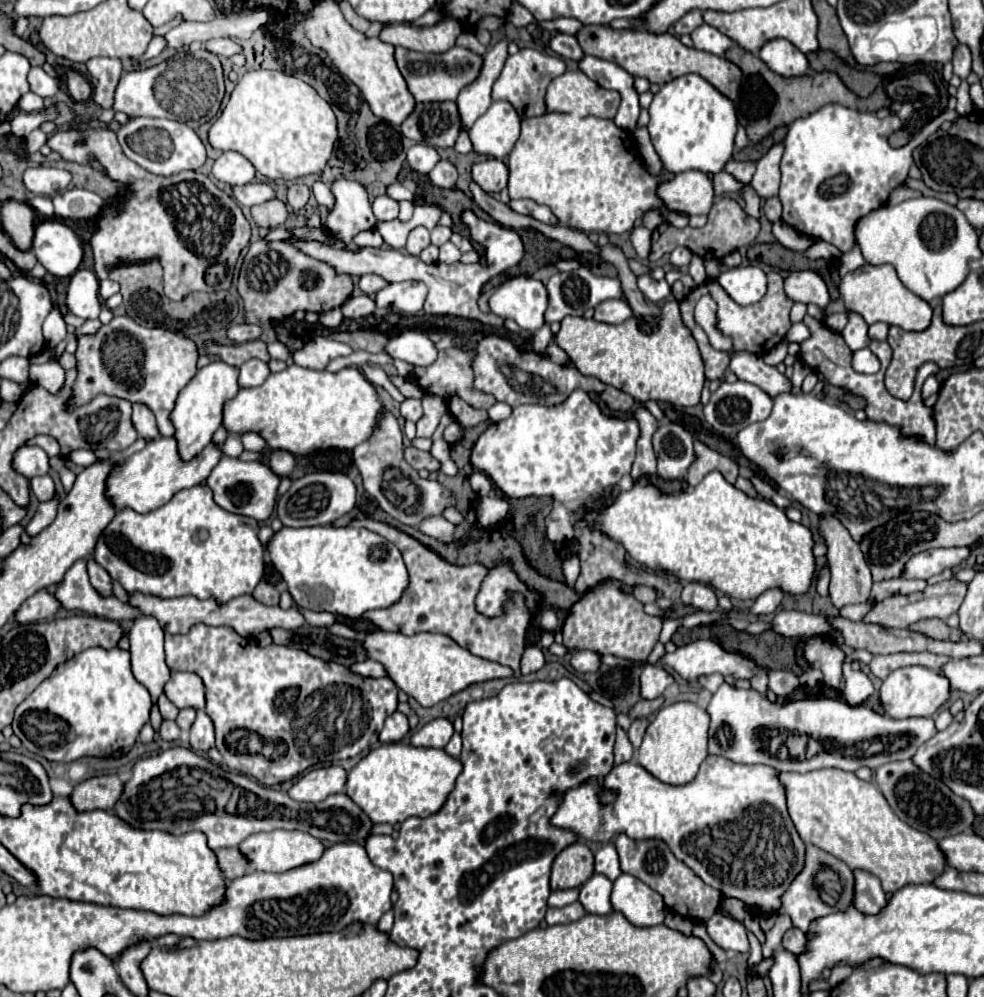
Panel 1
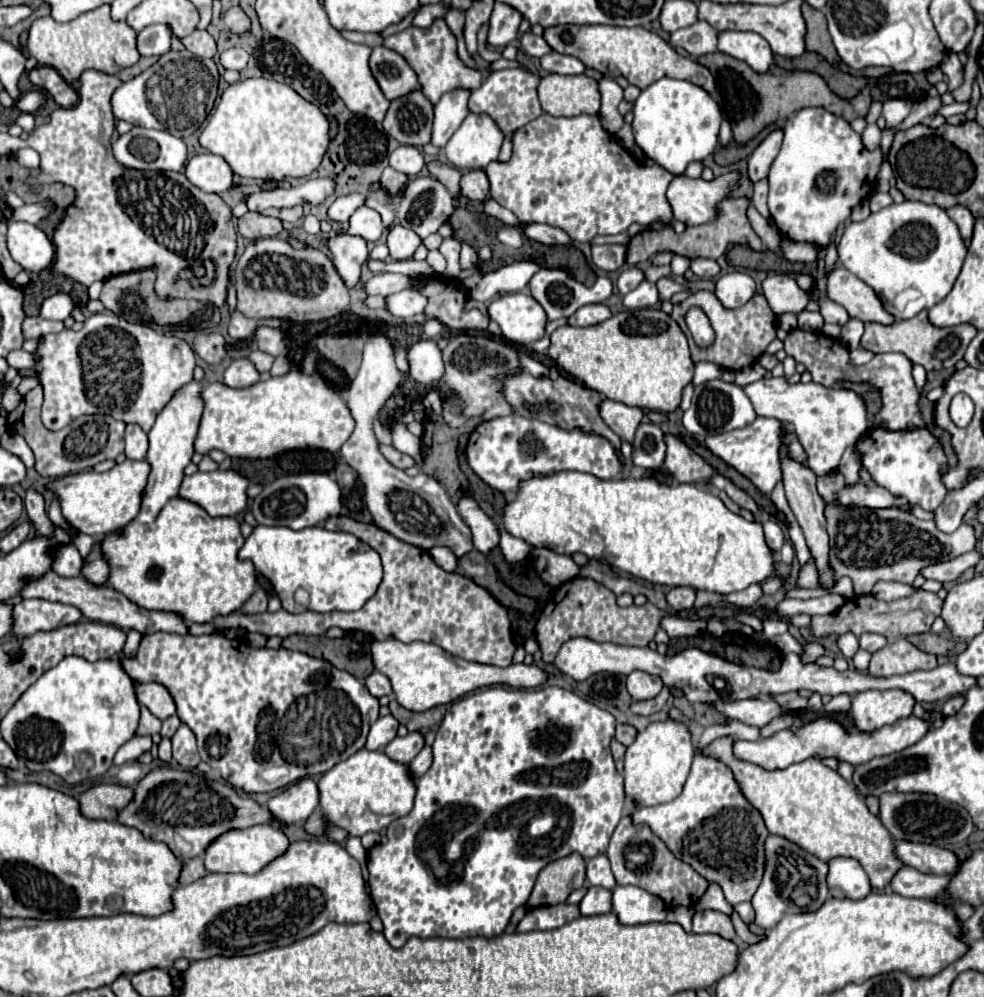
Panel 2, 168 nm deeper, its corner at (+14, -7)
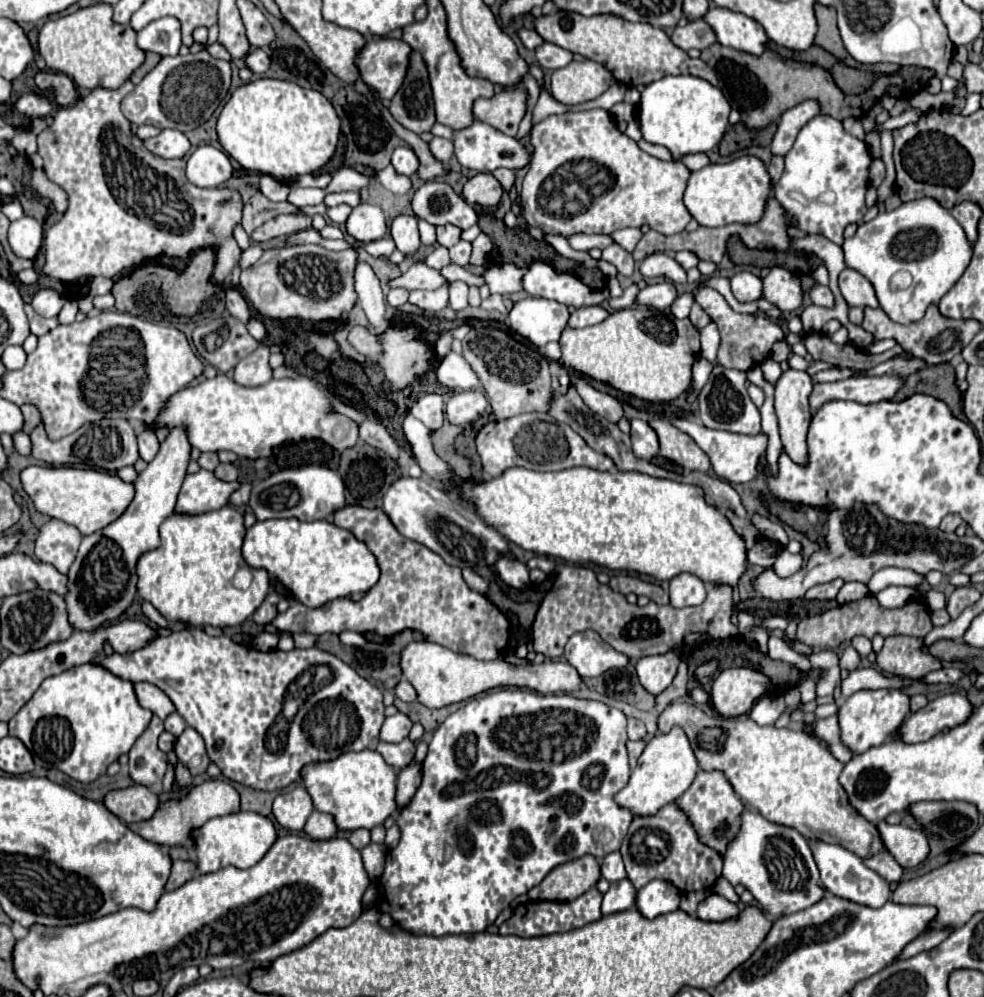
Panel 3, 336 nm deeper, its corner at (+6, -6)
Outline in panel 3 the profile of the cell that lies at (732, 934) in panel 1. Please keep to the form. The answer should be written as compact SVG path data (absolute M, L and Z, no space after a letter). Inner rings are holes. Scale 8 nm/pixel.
M709 895L703 903L699 903L697 917L703 921L727 921L739 917L739 907L727 901L721 895Z

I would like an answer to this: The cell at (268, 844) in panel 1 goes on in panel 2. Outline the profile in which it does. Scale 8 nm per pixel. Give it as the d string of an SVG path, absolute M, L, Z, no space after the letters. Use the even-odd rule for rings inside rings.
M257 824L253 828L241 828L241 830L229 830L223 832L209 848L205 848L203 860L207 872L243 872L243 874L255 874L265 864L269 864L275 856L281 856L289 846L287 836L273 828L271 824Z

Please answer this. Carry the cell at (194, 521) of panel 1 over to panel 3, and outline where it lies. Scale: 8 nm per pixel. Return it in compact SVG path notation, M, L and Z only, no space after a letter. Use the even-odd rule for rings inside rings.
M231 505L201 515L169 515L161 525L161 547L143 553L137 561L137 595L149 601L167 621L187 621L193 627L243 623L269 591L265 569L251 569L253 583L249 589L243 591L233 585L235 571L247 565L241 557L245 531L243 515Z

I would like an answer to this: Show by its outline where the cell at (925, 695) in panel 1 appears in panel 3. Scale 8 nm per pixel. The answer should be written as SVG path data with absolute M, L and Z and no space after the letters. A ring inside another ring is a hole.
M877 689L877 691L857 691L839 707L841 741L853 751L863 753L869 747L883 745L885 739L899 729L903 719L911 713L911 699L899 689Z

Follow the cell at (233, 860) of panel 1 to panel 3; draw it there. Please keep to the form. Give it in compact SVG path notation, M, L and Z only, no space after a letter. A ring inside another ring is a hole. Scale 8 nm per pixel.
M175 859L173 861L173 869L171 869L171 877L169 877L167 885L165 885L165 891L173 891L173 889L181 887L189 879L193 879L195 871L197 871L197 863L195 861L191 861L191 859L187 859L187 861Z

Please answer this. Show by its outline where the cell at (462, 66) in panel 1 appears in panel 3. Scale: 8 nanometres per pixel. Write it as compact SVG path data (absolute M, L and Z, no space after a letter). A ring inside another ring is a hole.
M369 39L359 55L361 79L373 87L383 99L393 95L403 85L411 61L411 47L401 39Z

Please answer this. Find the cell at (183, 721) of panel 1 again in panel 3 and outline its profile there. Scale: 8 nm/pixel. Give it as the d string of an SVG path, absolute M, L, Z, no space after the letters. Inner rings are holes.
M171 713L167 719L165 719L165 729L173 735L173 737L179 737L185 729L185 721L179 713Z

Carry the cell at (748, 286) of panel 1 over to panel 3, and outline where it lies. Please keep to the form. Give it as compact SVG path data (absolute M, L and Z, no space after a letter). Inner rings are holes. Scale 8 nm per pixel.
M749 271L731 277L731 291L739 303L751 303L761 297L761 279Z

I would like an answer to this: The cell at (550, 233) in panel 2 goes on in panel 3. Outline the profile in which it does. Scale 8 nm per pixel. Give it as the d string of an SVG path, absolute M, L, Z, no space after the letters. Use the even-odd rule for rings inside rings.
M575 233L575 235L569 235L567 237L569 245L577 251L589 251L593 247L599 247L599 249L605 249L607 245L613 243L613 239L609 235L585 235L585 233Z

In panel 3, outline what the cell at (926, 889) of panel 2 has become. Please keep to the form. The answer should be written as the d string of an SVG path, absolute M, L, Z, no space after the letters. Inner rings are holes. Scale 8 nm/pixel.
M881 853L881 855L873 855L869 859L865 859L865 865L869 869L873 869L875 873L879 873L887 883L901 883L903 879L903 867L889 855L889 853Z

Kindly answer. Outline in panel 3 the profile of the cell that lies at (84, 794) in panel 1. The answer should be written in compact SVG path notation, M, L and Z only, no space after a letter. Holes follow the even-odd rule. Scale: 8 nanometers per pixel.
M133 785L127 789L113 789L103 797L103 805L125 823L149 819L157 809L157 795L143 785Z

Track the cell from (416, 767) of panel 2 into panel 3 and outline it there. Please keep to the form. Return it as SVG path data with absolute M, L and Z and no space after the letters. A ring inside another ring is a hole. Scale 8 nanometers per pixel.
M411 763L409 767L399 771L399 779L397 779L397 805L405 807L405 803L409 803L409 799L415 795L419 783L421 783L421 763Z

